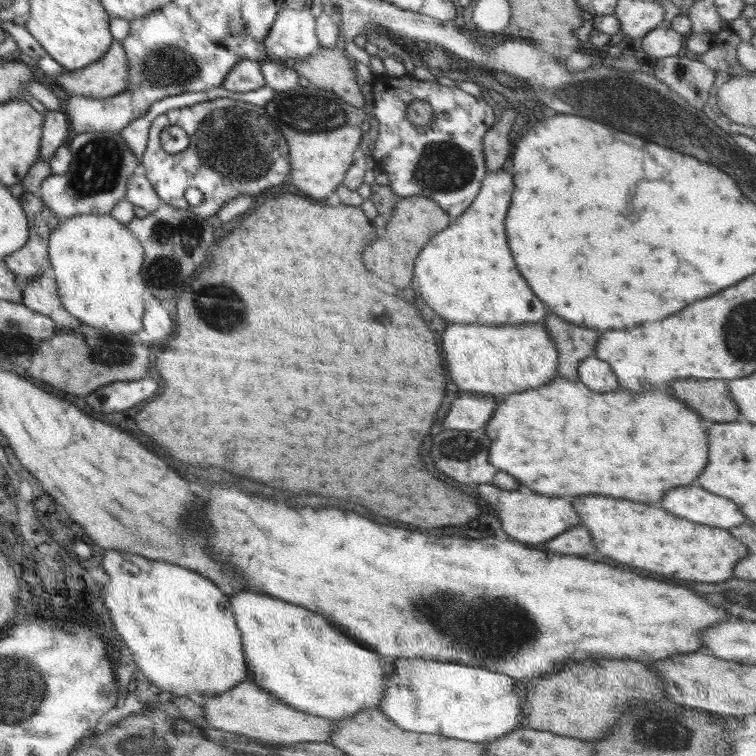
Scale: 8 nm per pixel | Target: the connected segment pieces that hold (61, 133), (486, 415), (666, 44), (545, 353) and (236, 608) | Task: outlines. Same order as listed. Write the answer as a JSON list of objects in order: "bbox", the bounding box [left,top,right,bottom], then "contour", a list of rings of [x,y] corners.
[{"bbox":[38,112,72,159],"contour":[[[46,112],[44,114],[44,124],[42,124],[40,156],[38,156],[38,159],[50,159],[60,146],[68,145],[68,141],[72,137],[68,134],[70,129],[70,123],[64,113]]]},{"bbox":[444,394,499,430],"contour":[[[462,394],[450,408],[444,428],[452,430],[478,430],[488,424],[499,400],[494,396],[472,396]]]},{"bbox":[642,26,684,60],"contour":[[[658,26],[643,37],[642,49],[651,60],[683,53],[684,37],[672,28]]]},{"bbox":[442,321,558,394],"contour":[[[542,321],[515,325],[450,324],[442,340],[452,382],[460,390],[514,394],[558,378],[558,349]]]},{"bbox":[227,590,394,721],"contour":[[[256,590],[236,591],[227,597],[242,636],[242,650],[251,678],[266,692],[296,710],[334,721],[354,715],[362,709],[378,708],[380,699],[384,697],[386,679],[394,669],[392,659],[380,656],[344,634],[323,616],[297,604]]]}]

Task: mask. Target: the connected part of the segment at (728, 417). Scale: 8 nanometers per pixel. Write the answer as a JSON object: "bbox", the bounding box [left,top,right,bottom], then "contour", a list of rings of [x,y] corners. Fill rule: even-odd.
{"bbox":[669,379,740,423],"contour":[[[676,379],[669,385],[670,394],[688,403],[709,423],[736,421],[740,414],[724,379]]]}

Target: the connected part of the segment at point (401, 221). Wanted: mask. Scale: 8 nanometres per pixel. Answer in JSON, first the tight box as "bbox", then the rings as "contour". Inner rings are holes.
{"bbox":[364,196,452,288],"contour":[[[425,196],[403,198],[387,218],[386,232],[365,248],[364,266],[380,278],[394,282],[400,288],[406,288],[414,276],[414,260],[422,248],[435,234],[446,228],[452,219],[438,203]]]}

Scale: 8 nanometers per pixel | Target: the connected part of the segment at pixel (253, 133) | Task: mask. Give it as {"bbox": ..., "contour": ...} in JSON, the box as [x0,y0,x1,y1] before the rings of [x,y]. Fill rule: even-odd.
{"bbox":[141,97,290,219],"contour":[[[230,97],[217,98],[208,102],[198,102],[188,108],[170,110],[157,116],[149,128],[148,144],[142,162],[141,172],[152,184],[161,202],[176,208],[184,208],[205,219],[214,216],[226,202],[240,196],[254,196],[266,188],[278,186],[290,175],[288,144],[278,132],[278,126],[266,114],[264,106],[254,106],[248,102],[238,102]],[[170,125],[178,125],[190,138],[189,145],[177,154],[162,152],[159,146],[159,133]],[[272,132],[272,142],[270,142]],[[274,168],[274,180],[250,182],[264,176]],[[246,182],[246,184],[244,184]],[[187,188],[200,190],[204,199],[199,206],[193,206],[184,198]]]}

